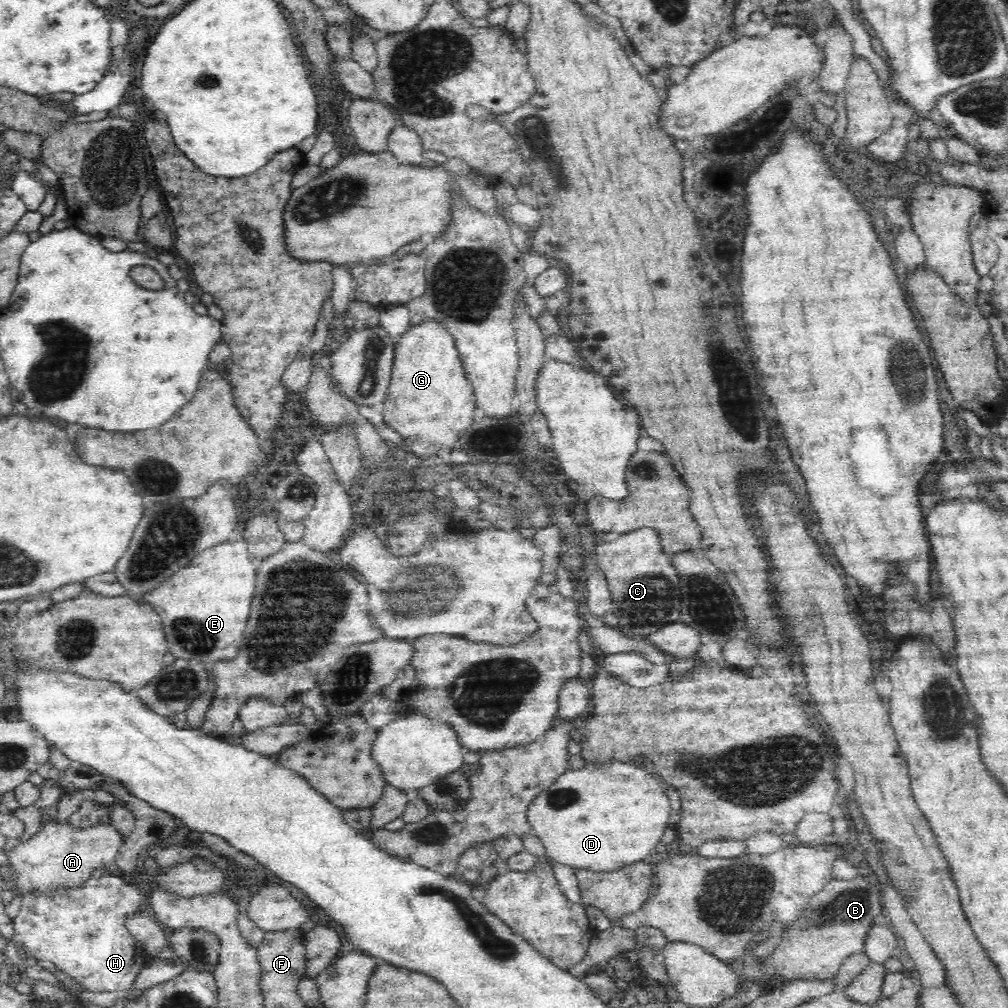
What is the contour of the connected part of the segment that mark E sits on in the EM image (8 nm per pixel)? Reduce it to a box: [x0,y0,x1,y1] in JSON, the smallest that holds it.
[144,538,254,665]

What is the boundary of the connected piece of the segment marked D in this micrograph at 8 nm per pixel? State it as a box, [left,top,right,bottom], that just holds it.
[527,762,670,873]

